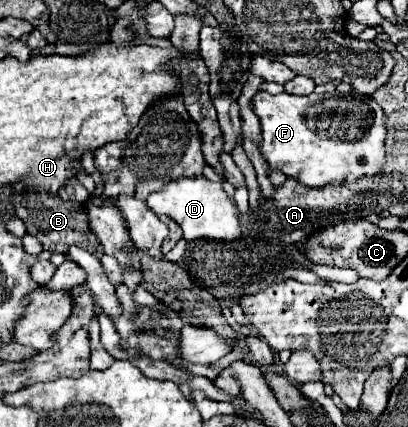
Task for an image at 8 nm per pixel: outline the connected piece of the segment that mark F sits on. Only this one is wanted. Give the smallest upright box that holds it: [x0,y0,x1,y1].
[252,91,386,187]

